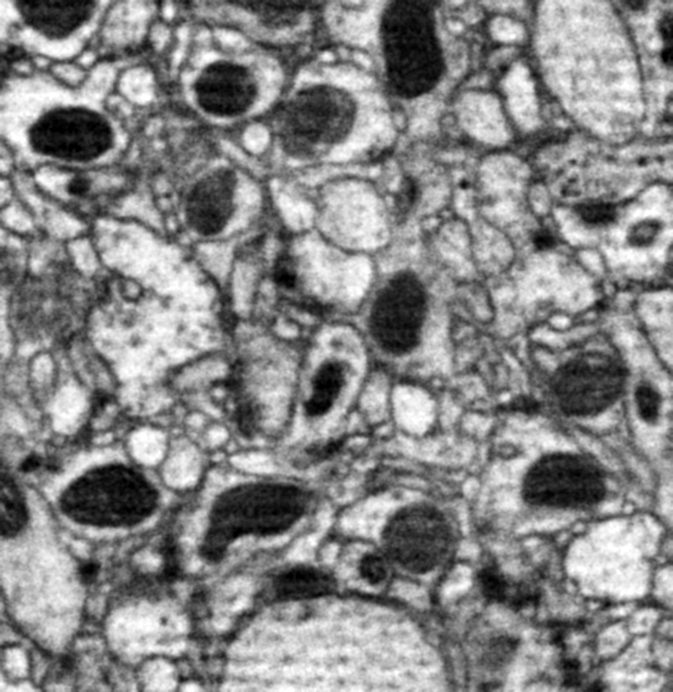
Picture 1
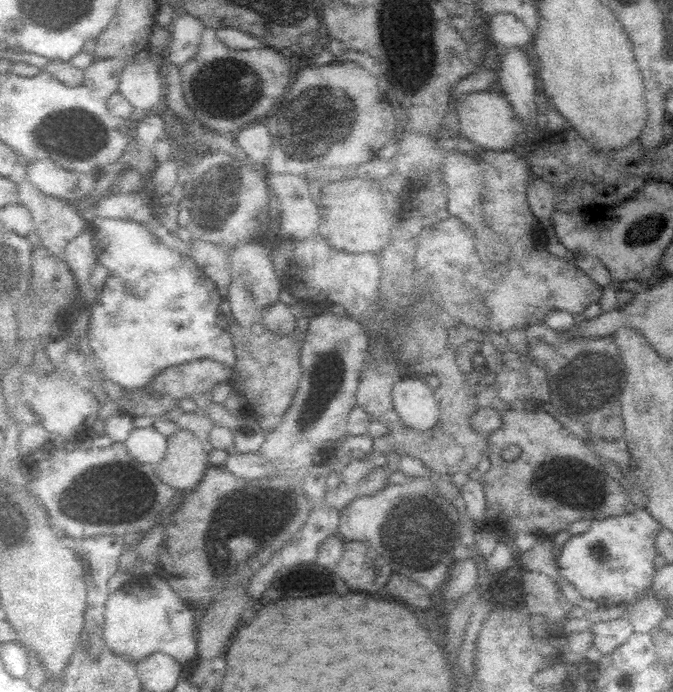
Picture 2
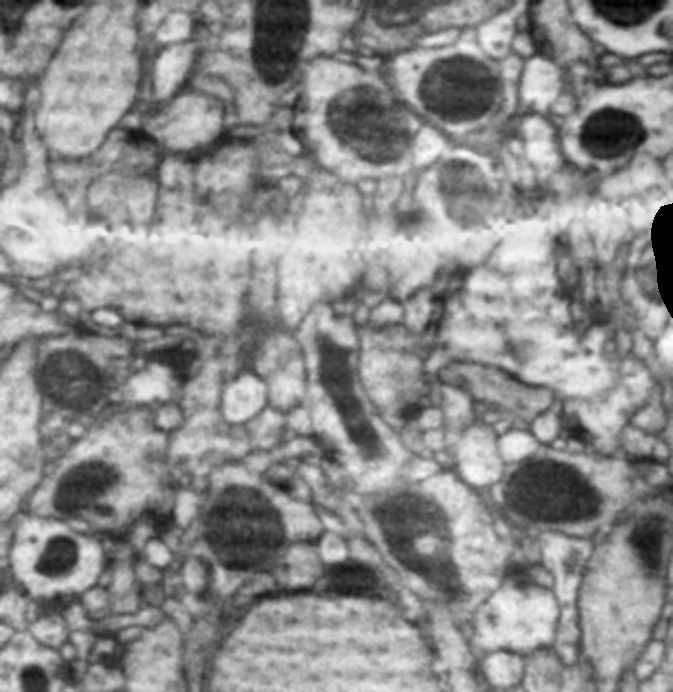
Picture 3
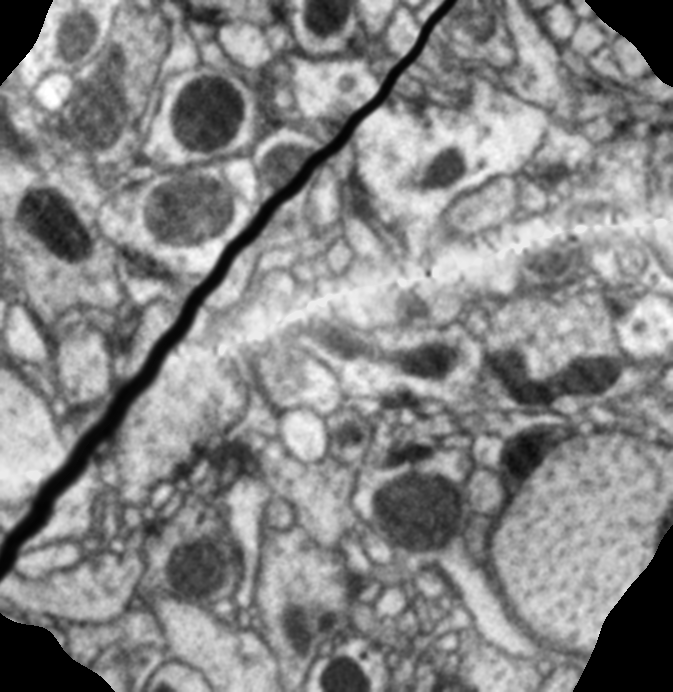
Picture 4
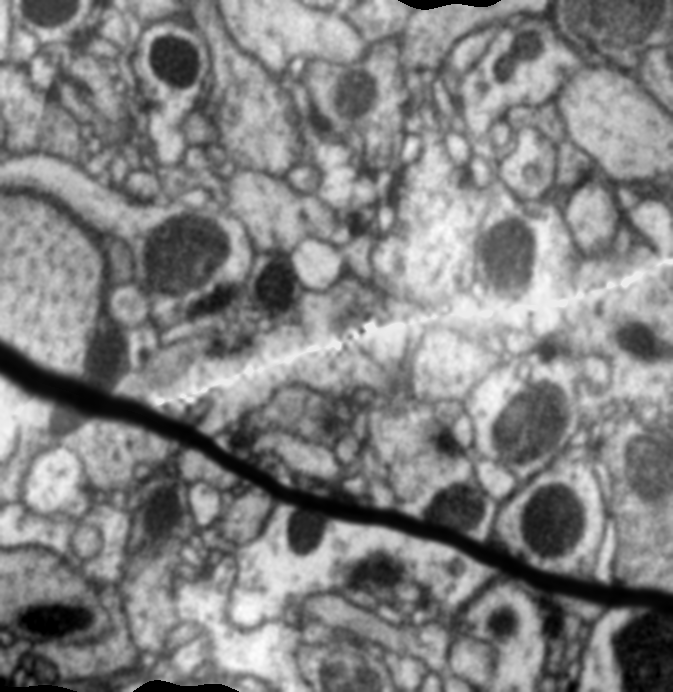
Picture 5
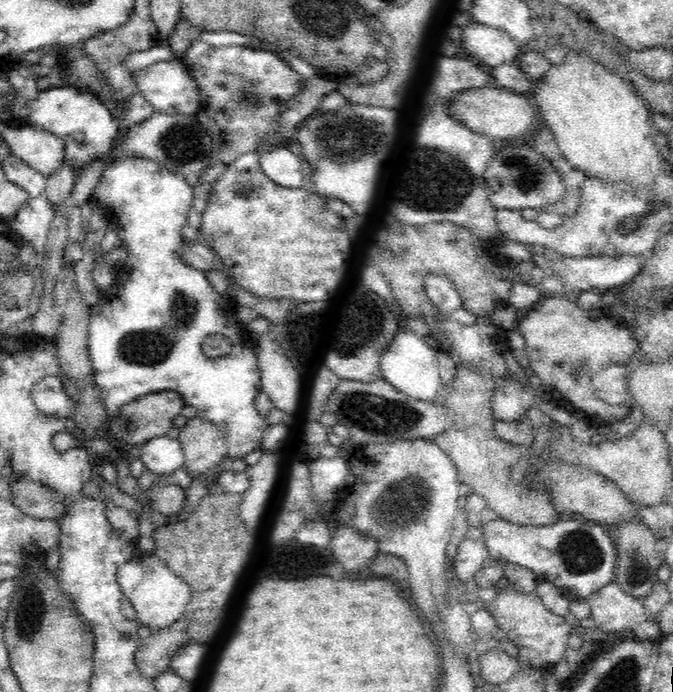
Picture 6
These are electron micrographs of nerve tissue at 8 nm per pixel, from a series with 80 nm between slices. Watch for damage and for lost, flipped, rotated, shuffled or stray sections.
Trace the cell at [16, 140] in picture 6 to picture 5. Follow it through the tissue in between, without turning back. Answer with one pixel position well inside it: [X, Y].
[472, 660]

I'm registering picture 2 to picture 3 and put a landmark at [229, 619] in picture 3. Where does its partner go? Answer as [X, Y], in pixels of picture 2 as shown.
[431, 619]

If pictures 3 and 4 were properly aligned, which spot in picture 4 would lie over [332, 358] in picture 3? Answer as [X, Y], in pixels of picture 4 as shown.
[325, 337]

